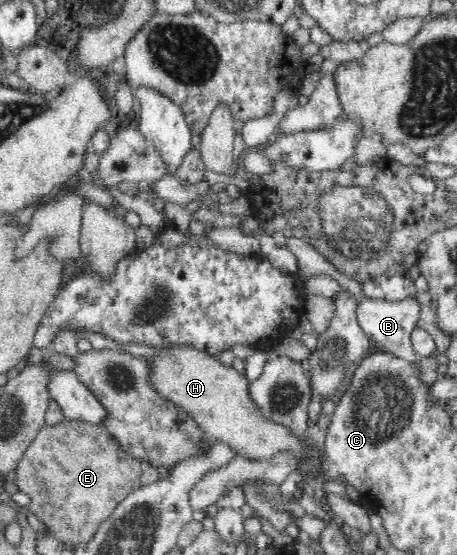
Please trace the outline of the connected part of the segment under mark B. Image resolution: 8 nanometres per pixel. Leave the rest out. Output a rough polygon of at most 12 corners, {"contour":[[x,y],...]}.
{"contour":[[364,297],[355,321],[372,343],[419,368],[410,333],[420,307],[415,297]]}

